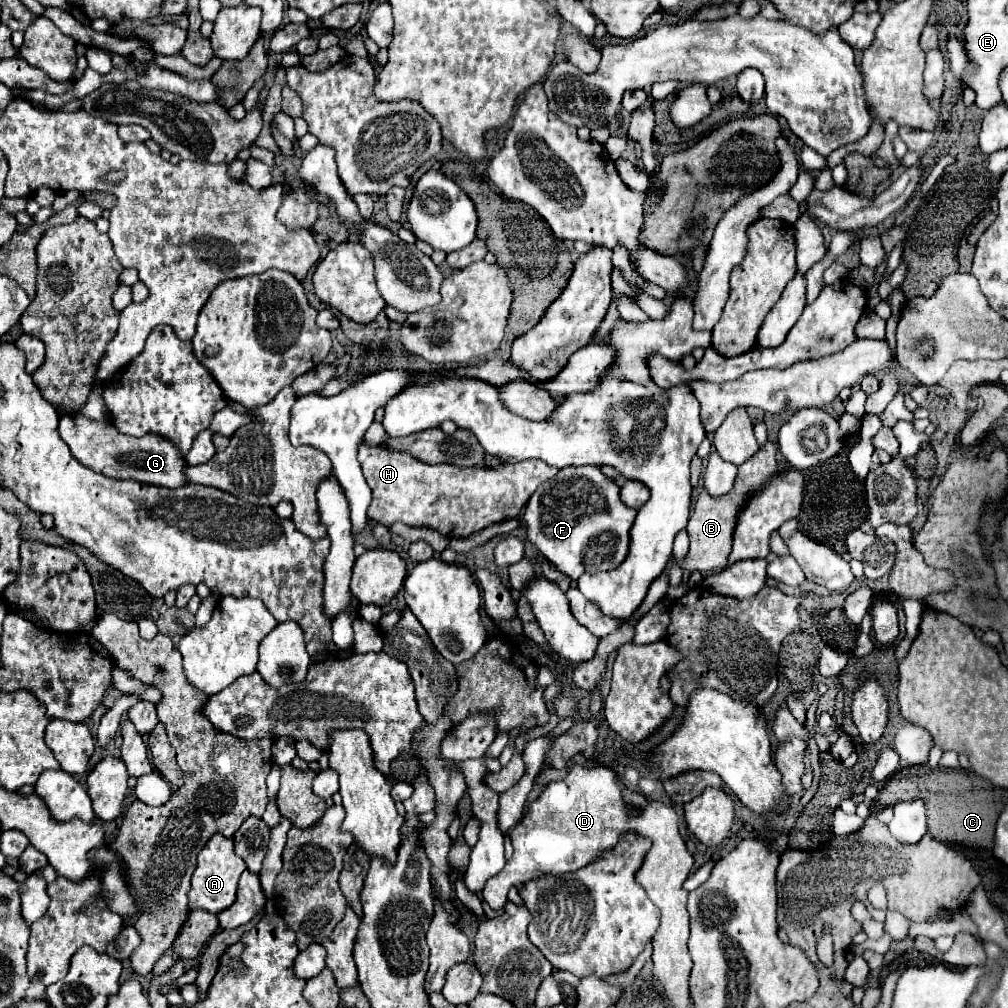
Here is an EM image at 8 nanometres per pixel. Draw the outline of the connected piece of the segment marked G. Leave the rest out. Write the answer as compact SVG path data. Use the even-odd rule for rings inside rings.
M82 414L60 418L60 436L70 446L76 460L108 478L136 480L142 484L166 488L180 488L186 484L186 478L182 476L184 460L178 456L178 450L172 444L162 440L162 436L126 436L120 434L114 426L86 418Z

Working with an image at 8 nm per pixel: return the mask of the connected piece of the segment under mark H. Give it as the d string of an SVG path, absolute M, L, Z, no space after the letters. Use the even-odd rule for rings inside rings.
M364 440L358 446L358 460L372 488L372 502L368 506L370 520L384 526L392 526L394 522L426 526L450 538L464 538L490 524L516 518L530 494L558 472L558 468L542 460L522 460L500 468L432 466L416 460L408 452L398 452L386 444L368 446Z

